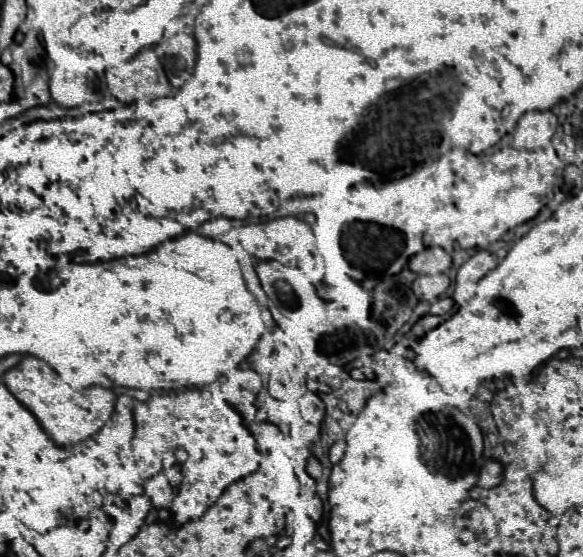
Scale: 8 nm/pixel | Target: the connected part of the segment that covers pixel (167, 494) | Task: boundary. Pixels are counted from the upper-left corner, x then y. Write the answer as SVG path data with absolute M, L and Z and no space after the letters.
M160 472L160 474L154 474L152 478L148 478L144 482L144 494L150 498L150 504L154 510L164 510L170 506L172 498L174 498L174 492L172 492L172 486L168 482L168 478Z

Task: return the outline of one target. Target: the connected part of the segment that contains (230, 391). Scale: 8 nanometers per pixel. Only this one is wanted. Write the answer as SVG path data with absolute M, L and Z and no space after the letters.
M236 368L228 372L222 384L222 392L234 408L242 408L246 404L256 402L260 390L262 390L262 380L252 368Z

